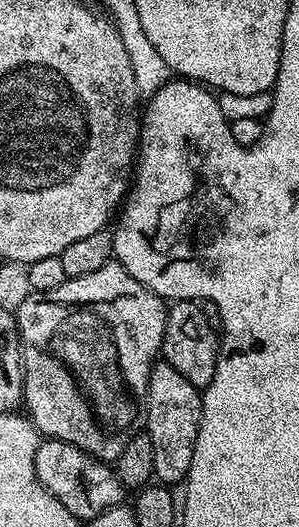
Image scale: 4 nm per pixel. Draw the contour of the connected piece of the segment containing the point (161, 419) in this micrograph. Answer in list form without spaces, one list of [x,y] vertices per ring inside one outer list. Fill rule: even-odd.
[[[164,361],[153,364],[145,394],[143,423],[151,437],[151,445],[155,448],[153,474],[158,484],[180,484],[189,474],[201,424],[201,397],[199,388],[191,385],[191,381],[187,381],[187,377],[179,373],[179,369]]]

